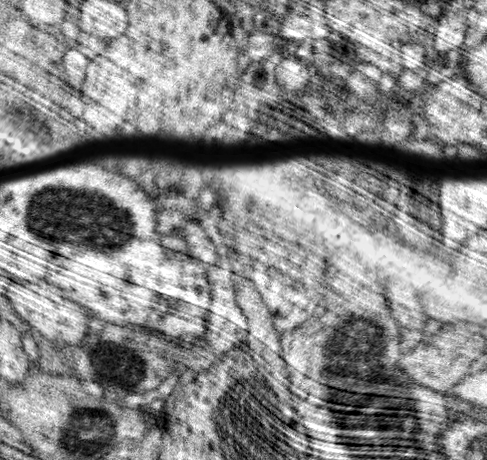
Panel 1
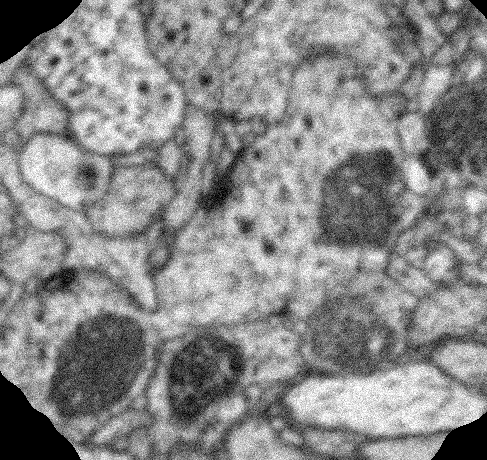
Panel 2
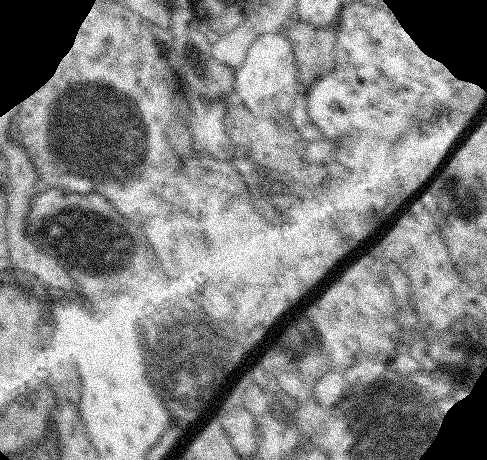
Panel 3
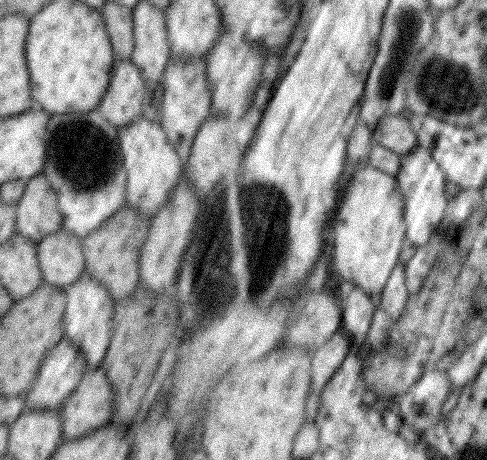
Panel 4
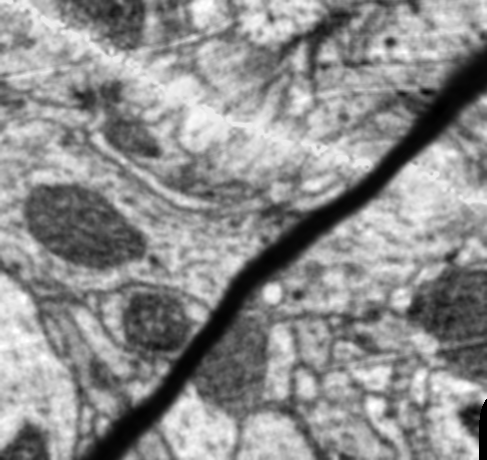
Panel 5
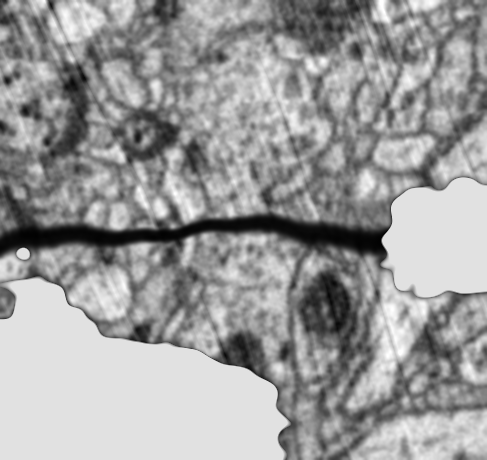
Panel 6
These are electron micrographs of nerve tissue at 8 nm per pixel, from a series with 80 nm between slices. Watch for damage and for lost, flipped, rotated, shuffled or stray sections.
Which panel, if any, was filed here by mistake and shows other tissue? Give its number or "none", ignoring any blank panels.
4

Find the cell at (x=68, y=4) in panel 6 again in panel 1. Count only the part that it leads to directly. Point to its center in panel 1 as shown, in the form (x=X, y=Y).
(x=108, y=18)

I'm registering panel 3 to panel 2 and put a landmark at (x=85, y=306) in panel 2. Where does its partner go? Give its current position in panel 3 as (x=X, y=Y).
(x=152, y=102)

